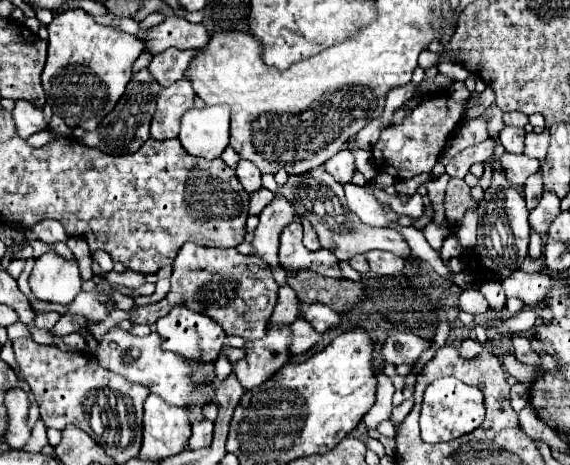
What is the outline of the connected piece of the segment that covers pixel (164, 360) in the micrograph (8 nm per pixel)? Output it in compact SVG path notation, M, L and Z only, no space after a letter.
M111 327L103 335L103 339L99 341L99 347L93 351L93 357L97 359L97 363L103 369L119 373L119 375L127 377L129 381L147 387L151 393L163 397L163 401L167 401L171 405L185 407L189 403L199 403L199 401L209 399L213 395L213 391L215 391L213 385L195 387L191 383L191 379L189 379L191 369L187 367L183 357L161 349L159 333L149 333L145 337L135 337L129 331L123 331L119 327Z

